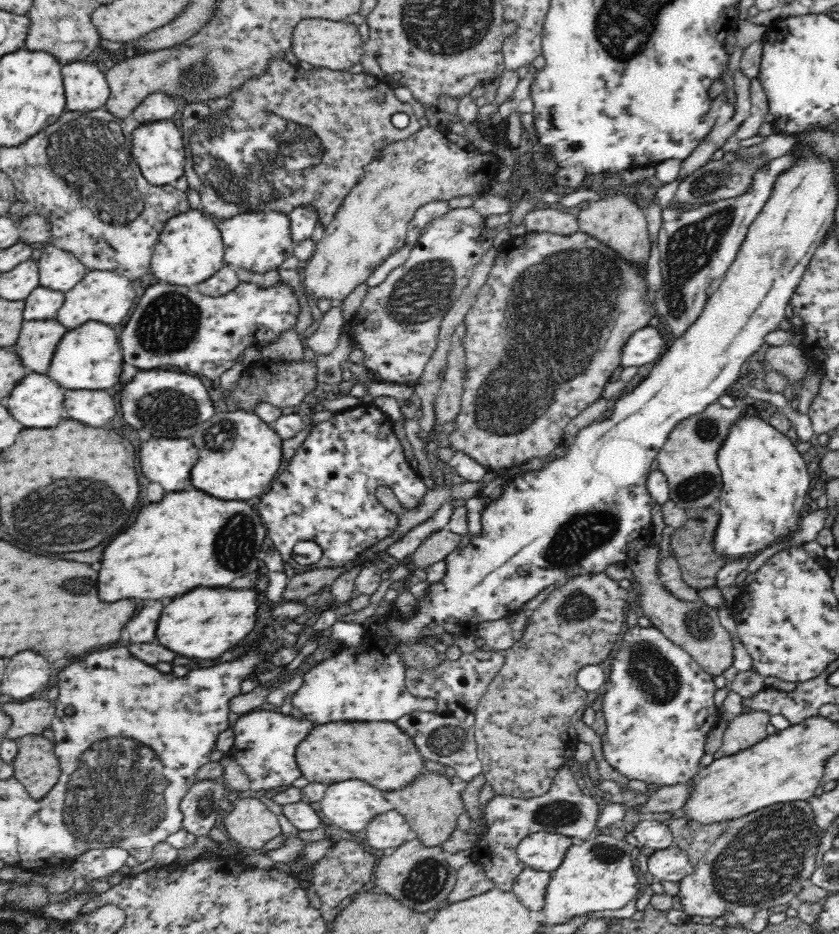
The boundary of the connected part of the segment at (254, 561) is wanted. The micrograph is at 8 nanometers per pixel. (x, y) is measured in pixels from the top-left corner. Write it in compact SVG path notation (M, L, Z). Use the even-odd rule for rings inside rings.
M200 490L172 492L162 502L146 504L136 522L104 550L98 578L100 600L160 600L196 586L226 586L236 578L256 574L268 536L252 508L242 500L218 500Z

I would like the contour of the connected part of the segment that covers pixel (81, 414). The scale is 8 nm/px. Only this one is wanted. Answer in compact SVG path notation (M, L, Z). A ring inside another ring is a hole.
M66 390L68 416L88 426L104 426L114 414L114 398L106 390Z

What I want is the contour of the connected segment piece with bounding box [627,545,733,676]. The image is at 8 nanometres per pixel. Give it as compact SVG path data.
M651 545L644 547L636 558L627 564L640 586L640 593L634 593L636 610L650 620L662 634L674 644L682 647L686 653L694 657L702 670L712 676L718 676L731 666L733 661L733 642L731 634L719 621L719 608L709 608L702 599L695 602L686 602L673 596L662 583L659 582L659 556L661 548Z

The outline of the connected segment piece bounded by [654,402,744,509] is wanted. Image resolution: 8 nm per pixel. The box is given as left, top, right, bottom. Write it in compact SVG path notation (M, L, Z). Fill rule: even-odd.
M720 403L709 404L702 412L681 420L667 436L658 452L654 470L662 472L668 479L669 496L678 507L685 509L714 507L722 492L722 478L718 467L718 452L725 443L730 427L743 417L739 405L724 408Z

